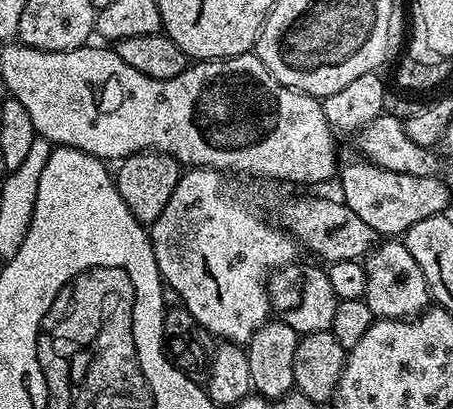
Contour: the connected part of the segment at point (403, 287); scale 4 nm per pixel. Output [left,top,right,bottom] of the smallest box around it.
[362,241,432,319]

